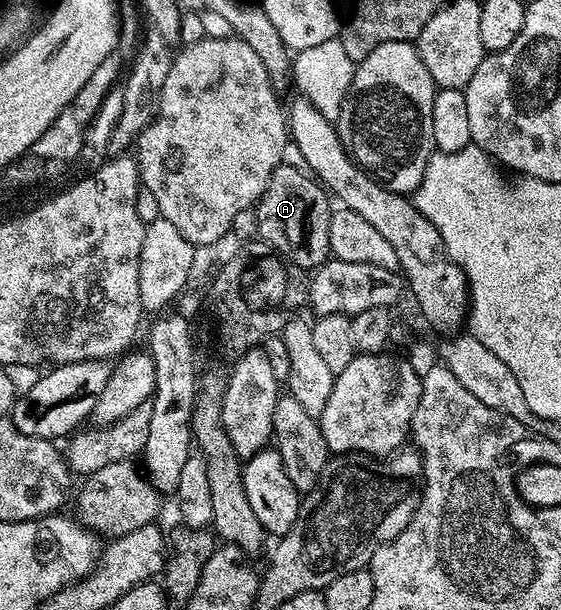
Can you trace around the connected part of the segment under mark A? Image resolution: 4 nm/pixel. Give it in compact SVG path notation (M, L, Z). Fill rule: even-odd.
M283 162L268 180L267 190L256 205L258 237L303 270L315 270L331 256L330 218L332 199L324 185L302 167Z

